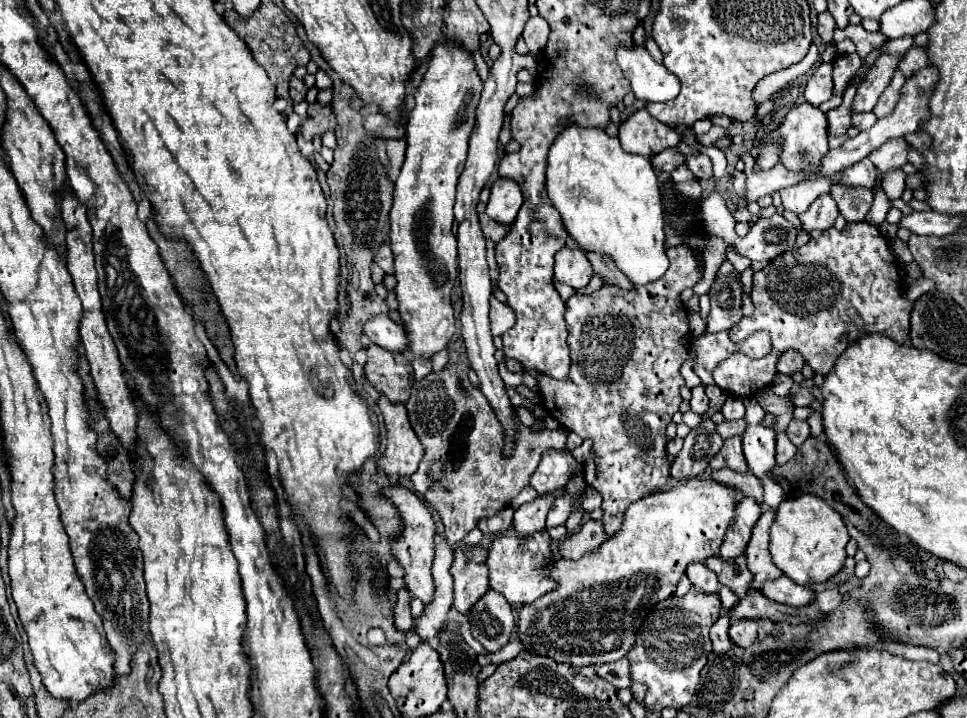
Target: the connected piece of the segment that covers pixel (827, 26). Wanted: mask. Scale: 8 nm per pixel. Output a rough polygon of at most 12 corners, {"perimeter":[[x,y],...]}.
{"perimeter":[[828,12],[818,14],[818,36],[832,42],[834,20]]}

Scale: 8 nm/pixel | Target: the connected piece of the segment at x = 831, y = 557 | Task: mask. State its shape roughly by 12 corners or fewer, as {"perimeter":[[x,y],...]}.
{"perimeter":[[814,494],[786,498],[770,528],[774,564],[818,584],[846,560],[842,516]]}

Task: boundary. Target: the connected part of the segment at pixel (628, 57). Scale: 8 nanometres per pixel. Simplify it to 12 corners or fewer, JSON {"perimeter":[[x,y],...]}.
{"perimeter":[[644,46],[616,48],[618,64],[642,102],[668,102],[680,80]]}

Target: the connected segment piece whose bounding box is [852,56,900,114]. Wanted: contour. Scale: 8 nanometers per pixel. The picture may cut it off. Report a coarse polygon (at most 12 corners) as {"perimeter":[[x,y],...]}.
{"perimeter":[[880,56],[856,90],[852,112],[870,112],[898,66]]}

